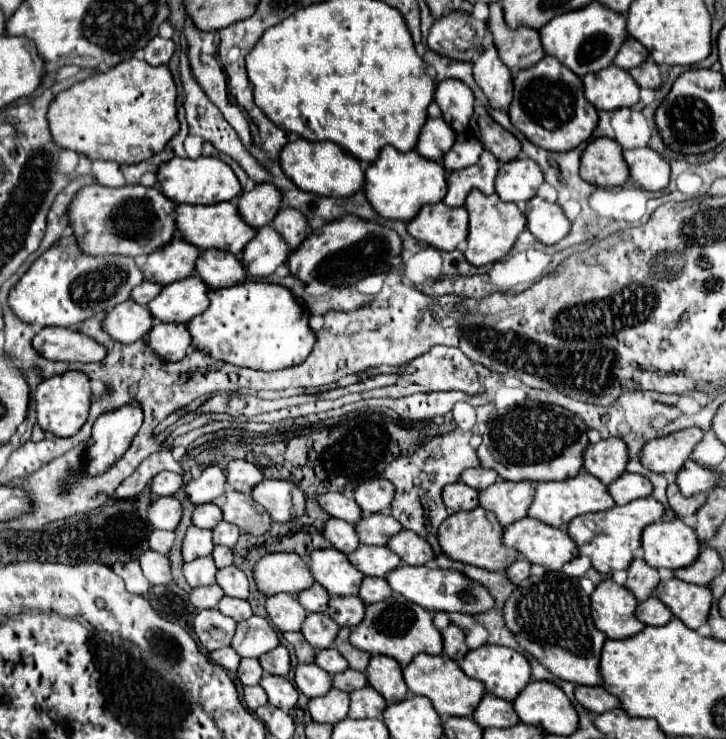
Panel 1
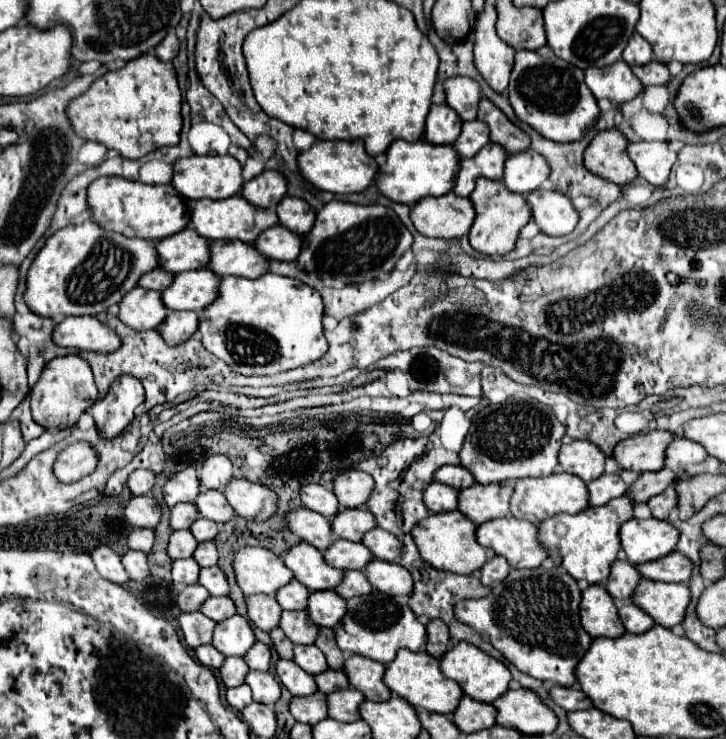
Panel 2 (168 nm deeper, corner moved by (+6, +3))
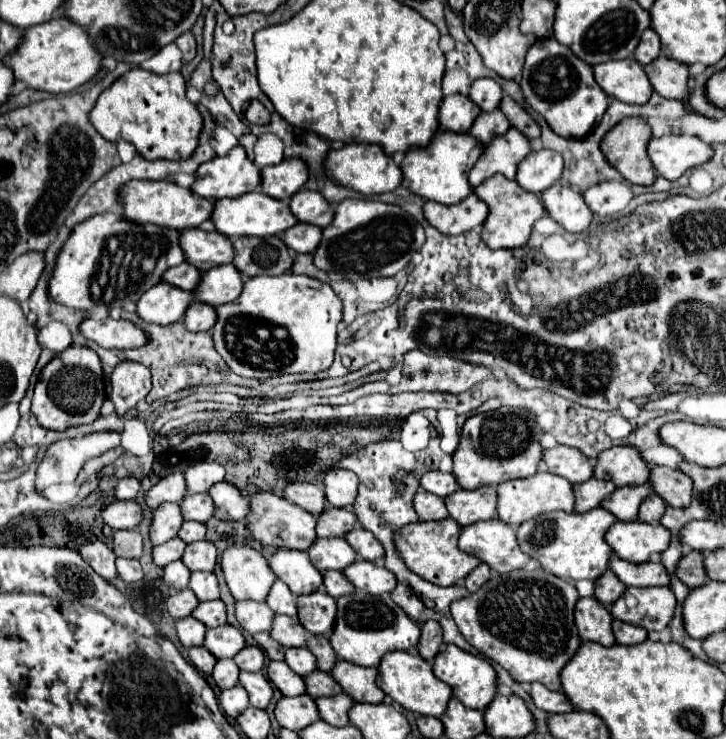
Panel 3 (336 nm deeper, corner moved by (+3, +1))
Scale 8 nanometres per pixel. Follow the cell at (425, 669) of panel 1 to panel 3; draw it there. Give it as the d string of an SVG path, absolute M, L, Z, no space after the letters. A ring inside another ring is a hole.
M391 651L389 655L385 655L385 659L381 659L379 665L377 685L405 709L433 717L441 717L445 713L449 699L453 697L451 687L447 687L433 675L431 665L411 651Z

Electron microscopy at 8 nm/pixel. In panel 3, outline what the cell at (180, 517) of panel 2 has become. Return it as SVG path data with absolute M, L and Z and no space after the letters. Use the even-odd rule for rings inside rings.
M163 503L153 513L153 525L151 525L151 541L153 545L161 545L173 537L177 537L181 525L183 525L181 505L179 503Z

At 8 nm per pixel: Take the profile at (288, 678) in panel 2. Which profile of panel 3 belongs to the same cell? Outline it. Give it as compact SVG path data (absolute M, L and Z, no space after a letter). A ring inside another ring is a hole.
M271 661L267 665L267 675L271 683L285 695L285 697L295 697L305 693L305 679L297 675L295 671L289 669L287 663L283 661Z

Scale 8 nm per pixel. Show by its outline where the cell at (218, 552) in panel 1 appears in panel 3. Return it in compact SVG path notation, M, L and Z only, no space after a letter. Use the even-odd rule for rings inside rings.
M195 541L189 543L181 561L191 571L213 571L217 563L217 551L211 541Z

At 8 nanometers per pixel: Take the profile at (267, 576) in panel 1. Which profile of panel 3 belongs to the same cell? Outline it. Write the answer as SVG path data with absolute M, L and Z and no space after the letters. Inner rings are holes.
M231 547L223 553L221 567L231 595L239 599L265 601L269 587L277 581L267 559L253 547Z

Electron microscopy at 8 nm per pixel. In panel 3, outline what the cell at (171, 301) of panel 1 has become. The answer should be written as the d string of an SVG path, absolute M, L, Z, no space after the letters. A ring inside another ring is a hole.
M233 265L213 267L201 273L199 285L191 291L193 301L209 303L211 307L229 303L237 299L237 295L241 295L241 283L243 283L243 277L239 275L239 271L235 271Z

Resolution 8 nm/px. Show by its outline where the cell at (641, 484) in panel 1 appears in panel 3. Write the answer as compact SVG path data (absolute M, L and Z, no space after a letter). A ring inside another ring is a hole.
M591 477L589 481L581 483L581 485L575 485L575 511L577 513L585 513L589 509L595 509L599 507L599 503L603 499L607 499L617 487L609 481L603 481L603 479L595 479Z

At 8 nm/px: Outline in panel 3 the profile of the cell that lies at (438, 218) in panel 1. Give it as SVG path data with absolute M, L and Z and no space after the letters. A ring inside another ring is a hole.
M475 193L467 195L457 205L441 205L425 201L425 219L443 235L461 235L481 225L487 217L487 205Z

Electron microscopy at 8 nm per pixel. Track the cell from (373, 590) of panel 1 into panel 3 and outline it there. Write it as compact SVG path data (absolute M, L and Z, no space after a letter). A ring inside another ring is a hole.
M325 571L325 583L323 585L325 585L327 593L335 599L339 599L343 595L353 595L357 591L355 585L345 575L341 575L341 571Z

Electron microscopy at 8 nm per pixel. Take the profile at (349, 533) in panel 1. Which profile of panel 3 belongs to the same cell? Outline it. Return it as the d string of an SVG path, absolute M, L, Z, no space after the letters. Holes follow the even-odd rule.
M261 491L251 497L251 507L253 507L253 511L249 513L247 527L251 529L251 535L257 541L261 541L263 545L273 545L279 549L307 551L317 541L317 533L315 533L317 519L311 513L303 511L293 501L287 501L285 497L277 497L273 493Z

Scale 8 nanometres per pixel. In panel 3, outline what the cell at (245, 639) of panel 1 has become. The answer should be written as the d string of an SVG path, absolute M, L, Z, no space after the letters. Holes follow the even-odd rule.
M221 625L215 629L207 631L205 637L205 647L217 657L217 659L225 659L225 657L235 657L243 647L245 647L245 637L241 633L241 629L233 627L233 625Z

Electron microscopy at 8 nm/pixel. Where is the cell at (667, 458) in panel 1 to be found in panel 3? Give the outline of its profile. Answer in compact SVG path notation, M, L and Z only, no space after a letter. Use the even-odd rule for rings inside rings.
M611 447L597 457L597 479L613 481L617 487L647 483L651 469L635 447Z

